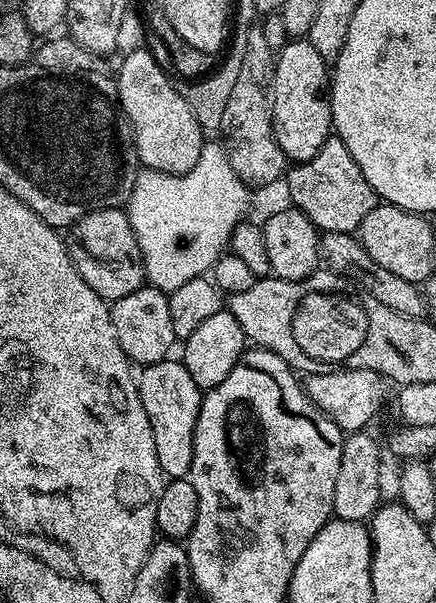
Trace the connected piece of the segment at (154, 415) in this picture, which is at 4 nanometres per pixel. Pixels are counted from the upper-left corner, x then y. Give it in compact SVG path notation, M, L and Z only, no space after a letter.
M167 358L155 364L145 365L137 373L140 402L144 402L144 410L148 414L148 422L152 422L152 438L156 438L156 458L160 462L160 470L166 478L186 478L190 475L192 458L194 457L194 431L202 405L203 389L192 382L192 374L177 359Z

